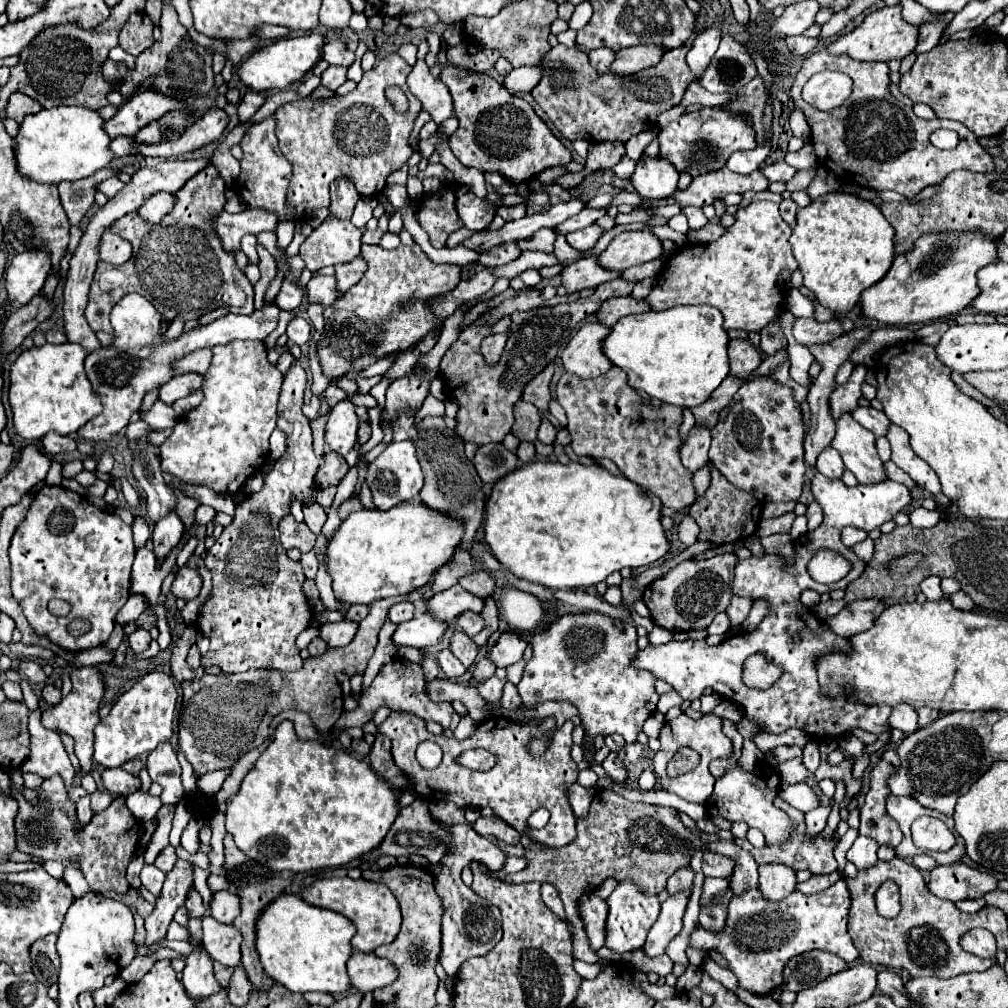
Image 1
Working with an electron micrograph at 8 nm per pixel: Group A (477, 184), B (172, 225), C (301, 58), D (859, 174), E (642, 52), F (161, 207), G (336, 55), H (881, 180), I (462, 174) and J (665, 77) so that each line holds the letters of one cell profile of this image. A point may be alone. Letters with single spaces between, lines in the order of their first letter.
A I
B
C
D H
E
F
G
J

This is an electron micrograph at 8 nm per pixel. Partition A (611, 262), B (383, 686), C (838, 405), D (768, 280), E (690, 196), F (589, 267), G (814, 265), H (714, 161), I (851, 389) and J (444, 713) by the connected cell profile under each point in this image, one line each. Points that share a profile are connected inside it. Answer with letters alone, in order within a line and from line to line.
A
B J
C I
D
E
F
G
H

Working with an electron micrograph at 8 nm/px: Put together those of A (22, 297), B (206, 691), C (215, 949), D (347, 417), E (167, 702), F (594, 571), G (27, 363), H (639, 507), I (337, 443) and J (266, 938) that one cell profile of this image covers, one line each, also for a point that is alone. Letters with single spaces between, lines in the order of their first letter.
A
B
C
D I
E
F H
G
J

